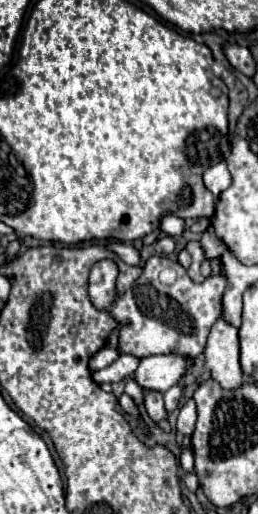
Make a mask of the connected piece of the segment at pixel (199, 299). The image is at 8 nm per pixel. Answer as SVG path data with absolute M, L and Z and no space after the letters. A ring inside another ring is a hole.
M150 256L142 266L140 278L134 282L132 290L124 296L104 296L104 286L96 286L96 272L90 274L90 300L96 308L106 308L118 320L120 326L120 342L118 350L122 354L134 354L138 358L152 354L170 354L178 352L184 358L196 356L204 350L206 336L210 326L220 316L222 294L226 288L226 278L220 276L220 260L216 258L216 270L202 282L196 284L188 278L186 270L168 260L166 256ZM172 268L176 272L176 280L172 284L164 284L160 280L160 272ZM156 294L156 296L154 296ZM106 304L106 306L104 306Z

